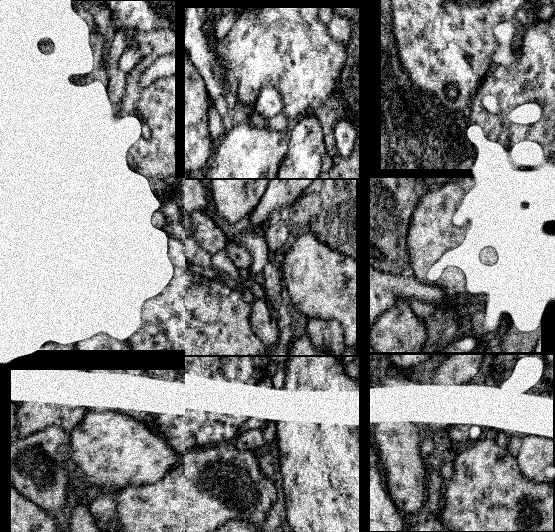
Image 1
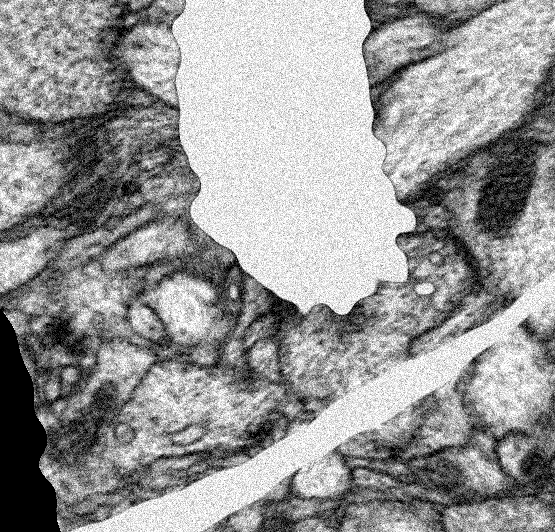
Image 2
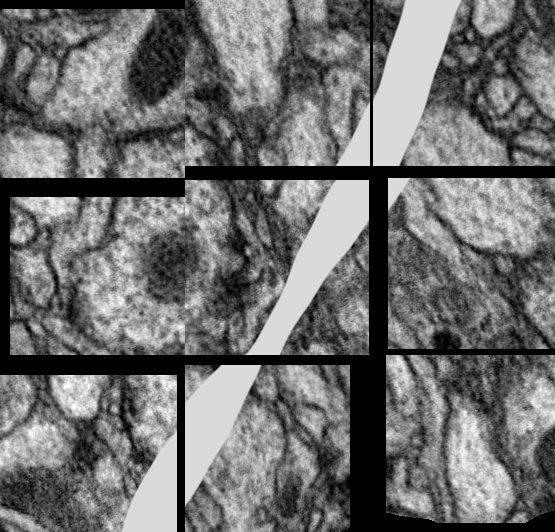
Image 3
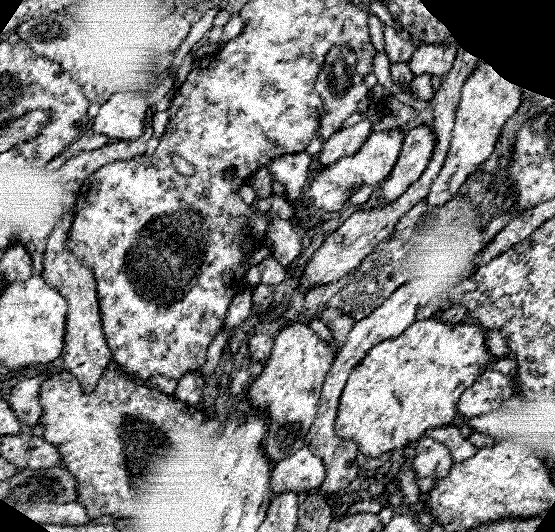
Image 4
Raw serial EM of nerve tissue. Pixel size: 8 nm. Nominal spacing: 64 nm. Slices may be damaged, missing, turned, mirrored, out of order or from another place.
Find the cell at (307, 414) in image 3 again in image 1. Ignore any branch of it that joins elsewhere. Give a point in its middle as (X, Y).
(268, 104)

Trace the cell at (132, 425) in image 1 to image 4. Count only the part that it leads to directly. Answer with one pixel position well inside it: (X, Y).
(26, 328)

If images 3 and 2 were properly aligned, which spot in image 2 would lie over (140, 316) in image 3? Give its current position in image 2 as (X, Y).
(330, 374)

